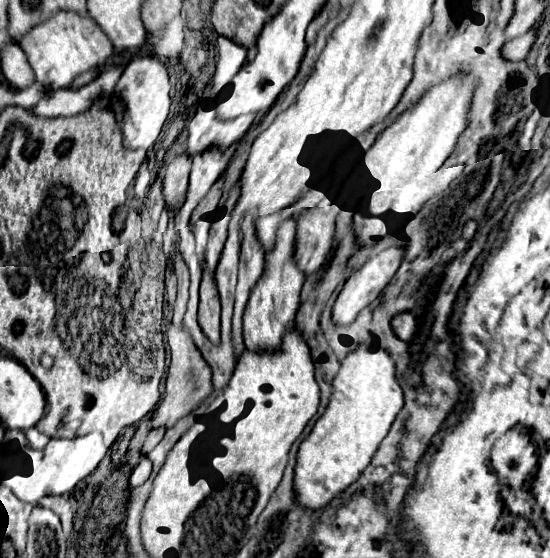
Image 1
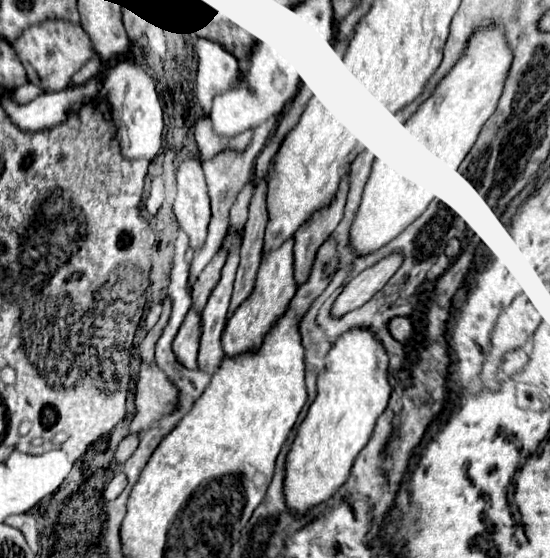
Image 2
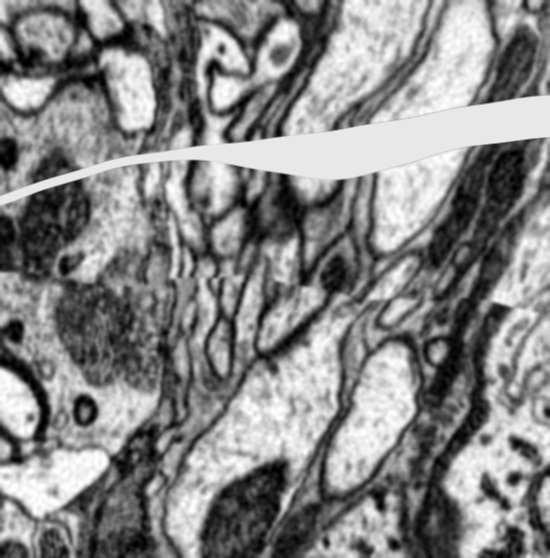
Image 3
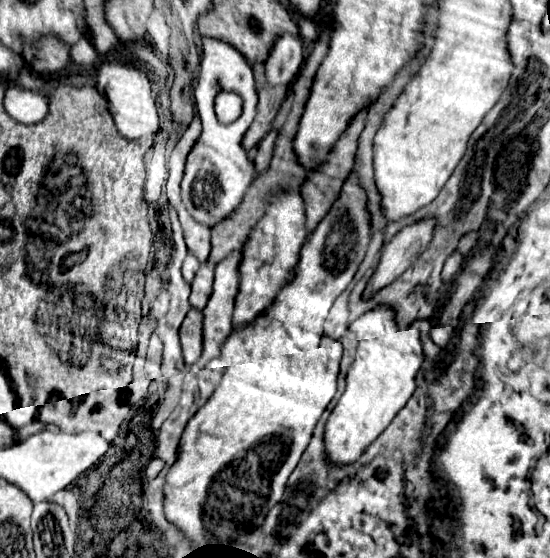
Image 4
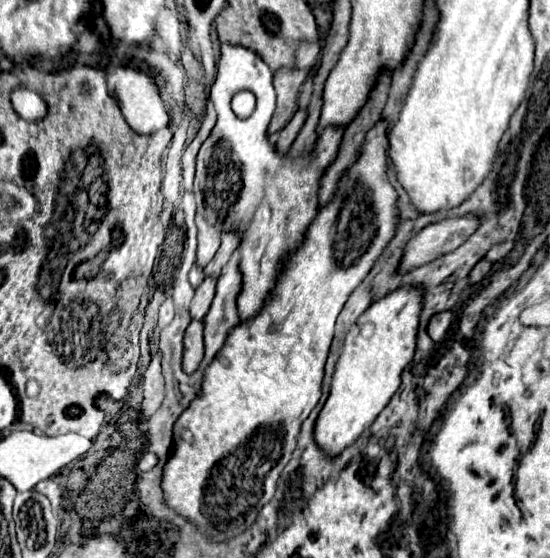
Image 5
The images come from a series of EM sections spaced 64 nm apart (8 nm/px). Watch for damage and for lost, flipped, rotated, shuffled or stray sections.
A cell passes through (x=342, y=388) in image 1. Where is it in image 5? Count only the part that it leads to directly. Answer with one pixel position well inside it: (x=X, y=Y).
(x=381, y=345)

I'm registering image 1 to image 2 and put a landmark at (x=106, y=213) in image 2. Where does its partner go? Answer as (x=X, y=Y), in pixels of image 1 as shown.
(x=103, y=196)

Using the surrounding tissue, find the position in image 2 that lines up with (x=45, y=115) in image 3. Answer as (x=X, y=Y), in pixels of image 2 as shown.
(x=48, y=137)

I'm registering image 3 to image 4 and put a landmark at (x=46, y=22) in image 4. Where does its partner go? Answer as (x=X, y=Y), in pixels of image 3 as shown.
(x=41, y=7)

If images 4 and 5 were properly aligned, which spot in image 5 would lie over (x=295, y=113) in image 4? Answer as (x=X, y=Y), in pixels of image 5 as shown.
(x=311, y=104)

